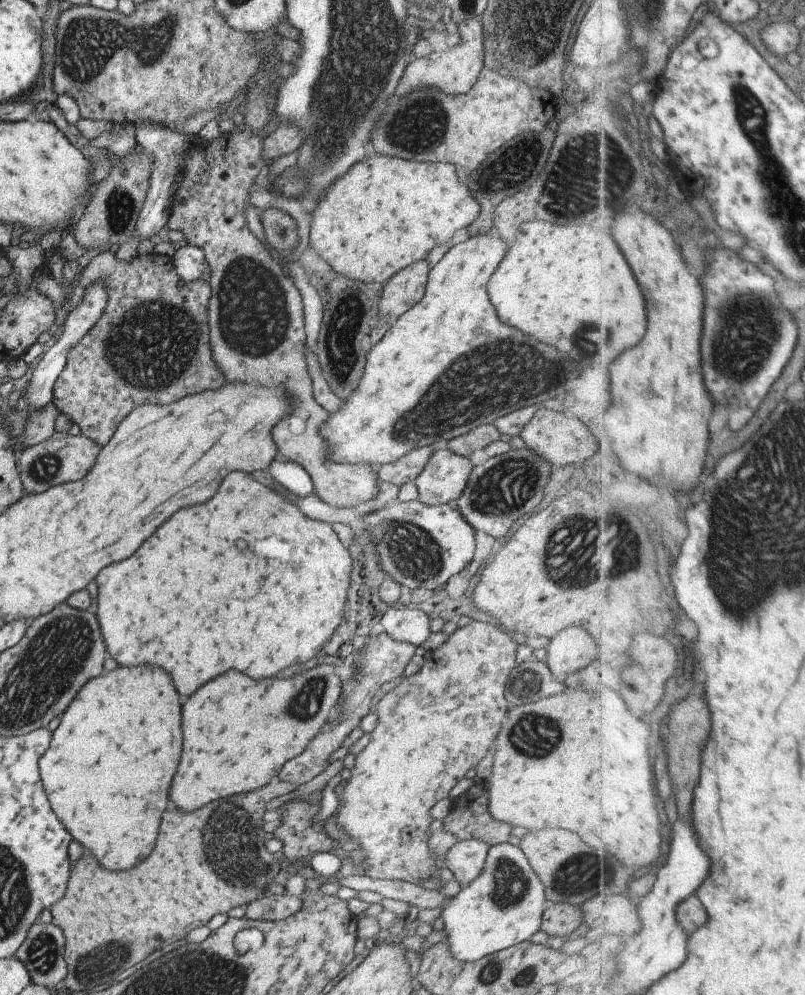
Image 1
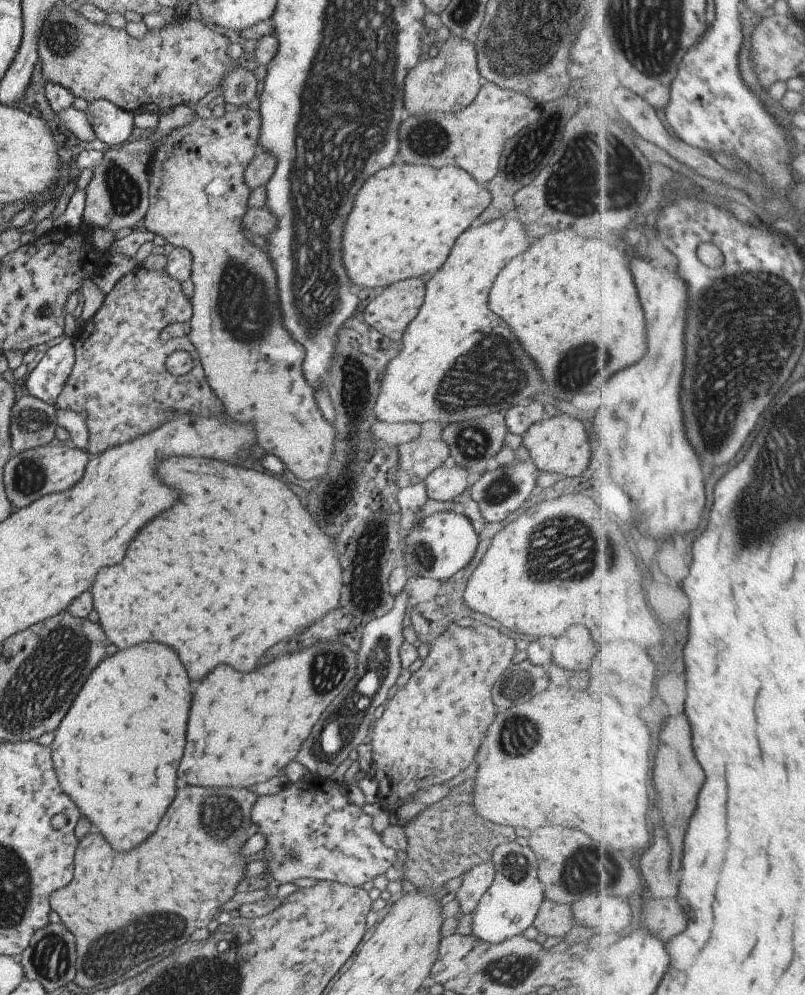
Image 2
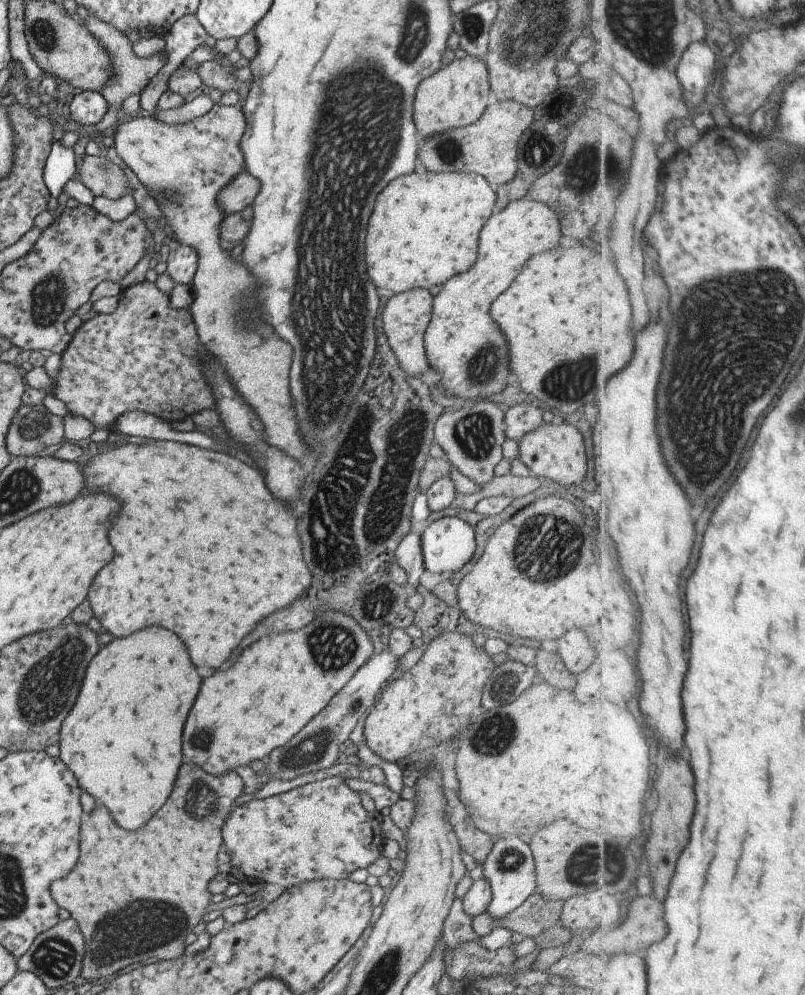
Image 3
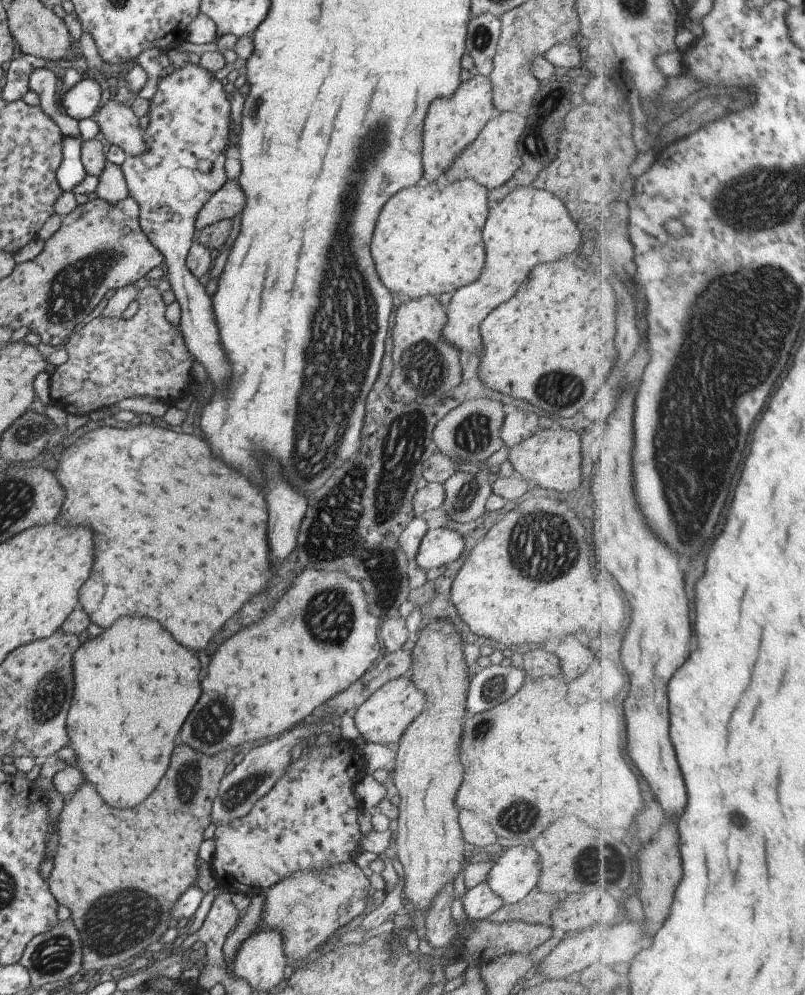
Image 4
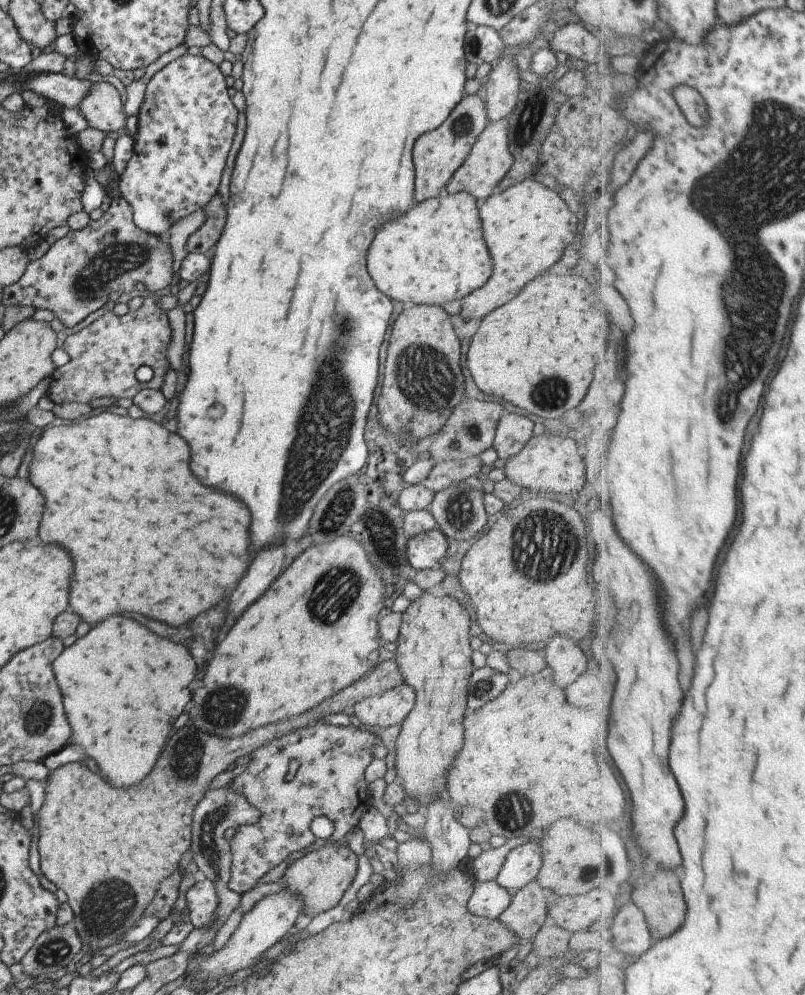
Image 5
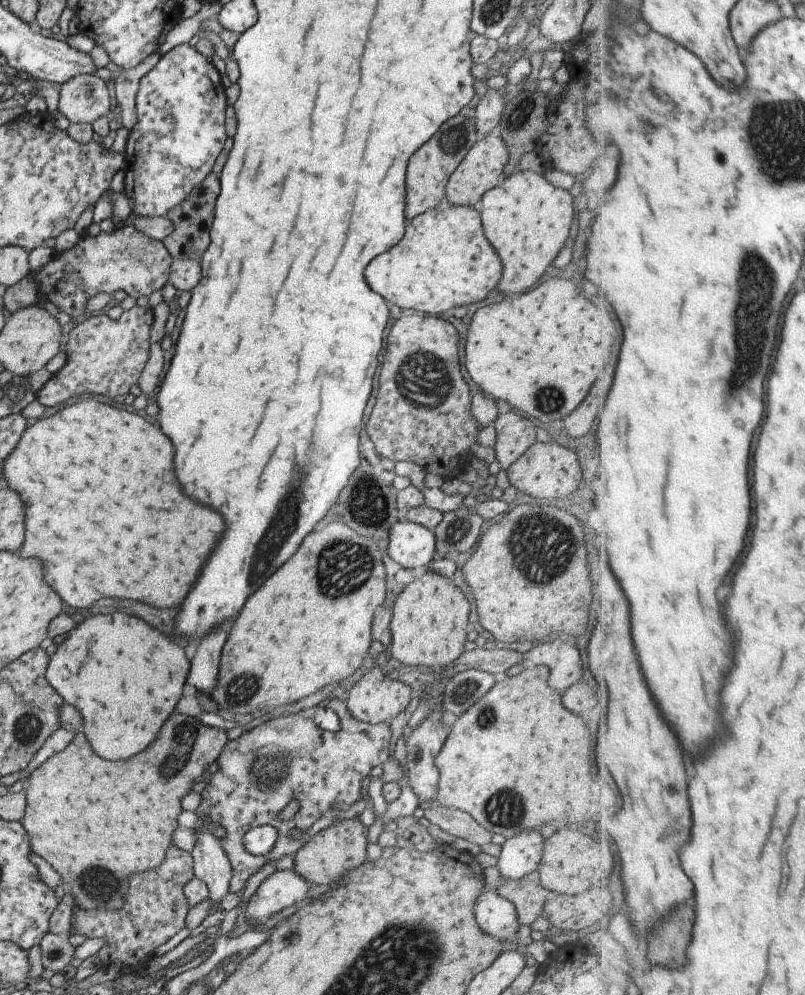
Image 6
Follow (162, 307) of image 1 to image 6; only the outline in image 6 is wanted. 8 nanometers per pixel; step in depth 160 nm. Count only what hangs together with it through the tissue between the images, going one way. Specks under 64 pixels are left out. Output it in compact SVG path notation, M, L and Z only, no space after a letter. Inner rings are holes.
M134 305L123 311L116 320L111 320L107 315L89 316L77 324L68 333L66 361L64 365L51 375L36 392L35 399L41 406L62 406L75 398L85 394L101 394L101 396L123 396L128 394L129 388L137 384L137 378L147 357L149 356L149 330L153 322L152 309Z

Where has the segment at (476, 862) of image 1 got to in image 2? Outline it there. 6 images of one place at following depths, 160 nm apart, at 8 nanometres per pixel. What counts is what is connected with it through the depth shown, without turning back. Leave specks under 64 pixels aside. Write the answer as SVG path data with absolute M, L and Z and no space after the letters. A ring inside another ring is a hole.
M491 860L473 865L471 869L463 874L463 882L454 898L459 903L459 913L467 914L475 910L479 898L489 888L495 872L494 864Z

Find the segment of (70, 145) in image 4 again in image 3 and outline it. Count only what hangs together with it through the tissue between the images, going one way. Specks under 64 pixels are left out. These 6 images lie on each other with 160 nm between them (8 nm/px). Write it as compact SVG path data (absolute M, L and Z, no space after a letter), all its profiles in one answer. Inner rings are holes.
M61 142L50 144L50 151L44 162L42 179L50 196L57 198L67 180L77 174L78 158L72 147L63 146Z

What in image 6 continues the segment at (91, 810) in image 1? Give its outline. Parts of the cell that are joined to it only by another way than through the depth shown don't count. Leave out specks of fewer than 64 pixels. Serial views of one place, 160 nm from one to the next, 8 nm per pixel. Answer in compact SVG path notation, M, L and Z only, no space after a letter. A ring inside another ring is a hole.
M109 614L89 616L67 634L63 646L59 646L57 652L49 658L44 672L45 680L67 704L79 710L83 718L85 738L89 740L93 752L105 760L125 760L141 752L155 738L155 732L171 714L177 698L181 696L181 688L189 670L183 652L177 646L173 646L165 636L161 636L155 628L151 628L135 616L119 620L119 624ZM71 638L79 644L79 662L69 660Z

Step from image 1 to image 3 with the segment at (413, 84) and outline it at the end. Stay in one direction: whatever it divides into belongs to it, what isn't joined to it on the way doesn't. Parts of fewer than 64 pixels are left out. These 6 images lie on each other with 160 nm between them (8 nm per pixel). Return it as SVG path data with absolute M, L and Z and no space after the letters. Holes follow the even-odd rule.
M468 55L464 58L441 68L419 84L413 102L413 122L421 138L473 124L485 110L490 90L485 62Z

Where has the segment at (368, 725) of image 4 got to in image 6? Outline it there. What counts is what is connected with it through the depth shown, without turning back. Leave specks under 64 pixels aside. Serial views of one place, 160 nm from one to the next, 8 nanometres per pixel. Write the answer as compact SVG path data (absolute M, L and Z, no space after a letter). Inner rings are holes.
M379 660L375 662L348 690L346 707L348 713L358 721L371 724L388 723L409 704L415 693L410 683L389 679L386 675L389 672L383 671L381 666Z

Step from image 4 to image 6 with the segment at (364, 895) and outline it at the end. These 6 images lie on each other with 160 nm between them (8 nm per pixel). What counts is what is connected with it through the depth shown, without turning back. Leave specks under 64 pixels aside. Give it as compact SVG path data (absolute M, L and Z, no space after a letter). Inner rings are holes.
M357 817L332 820L330 827L320 830L308 838L293 854L293 870L308 884L329 884L335 882L347 869L365 862L366 827Z

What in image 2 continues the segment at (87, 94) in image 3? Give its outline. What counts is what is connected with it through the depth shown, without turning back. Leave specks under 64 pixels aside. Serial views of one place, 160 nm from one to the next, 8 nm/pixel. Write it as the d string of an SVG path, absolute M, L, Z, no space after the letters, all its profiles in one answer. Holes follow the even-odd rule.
M97 99L88 102L84 114L94 135L110 147L120 146L131 134L133 114L108 100Z

